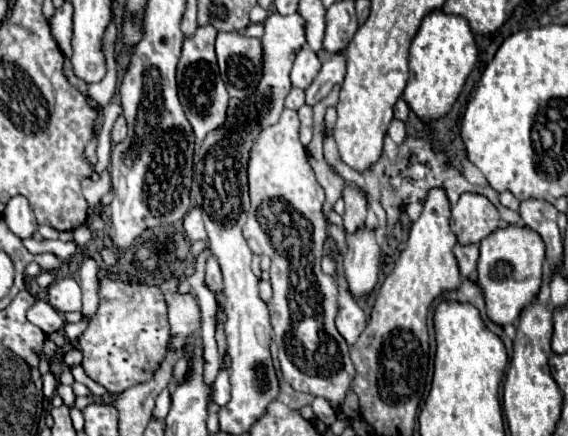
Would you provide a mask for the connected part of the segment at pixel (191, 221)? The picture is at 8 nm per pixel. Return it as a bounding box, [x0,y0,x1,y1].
[184,209,208,241]

